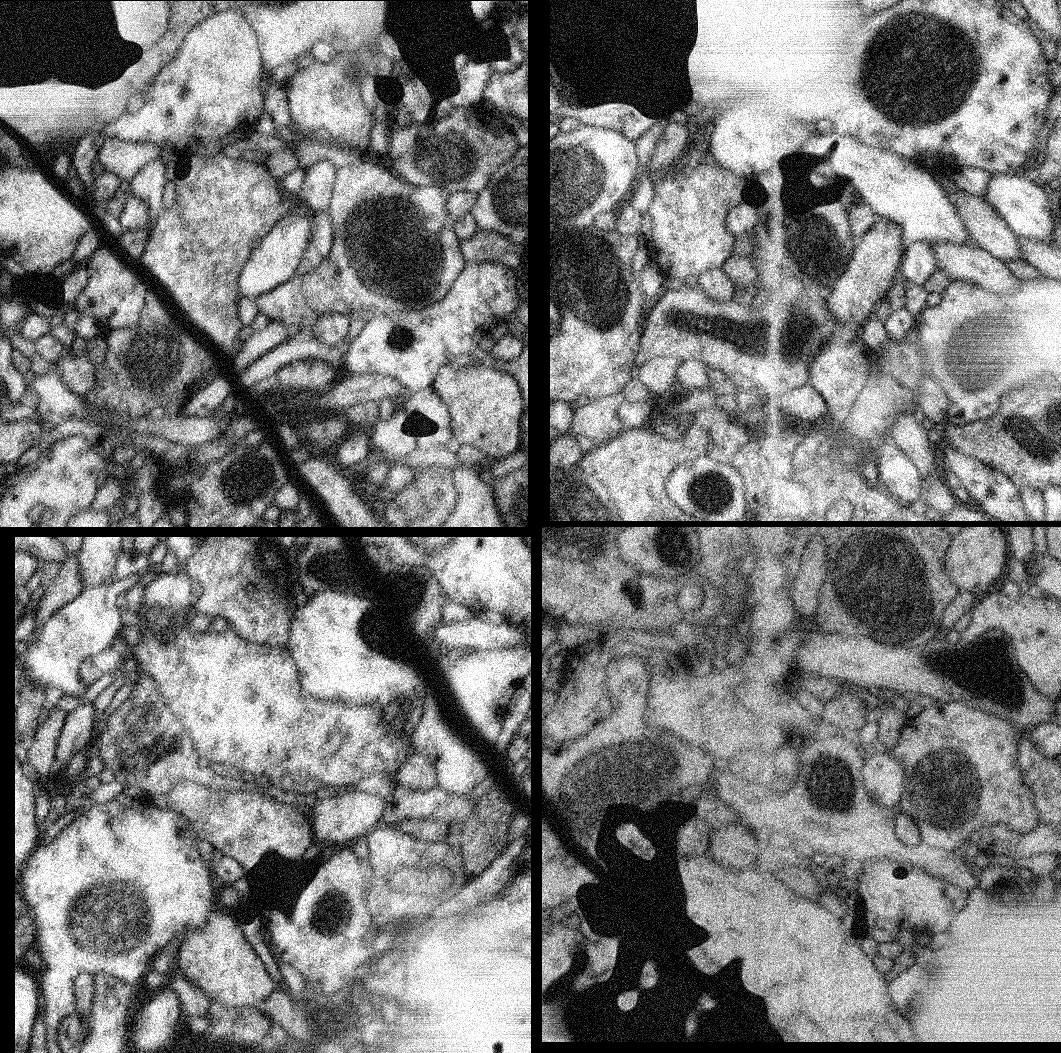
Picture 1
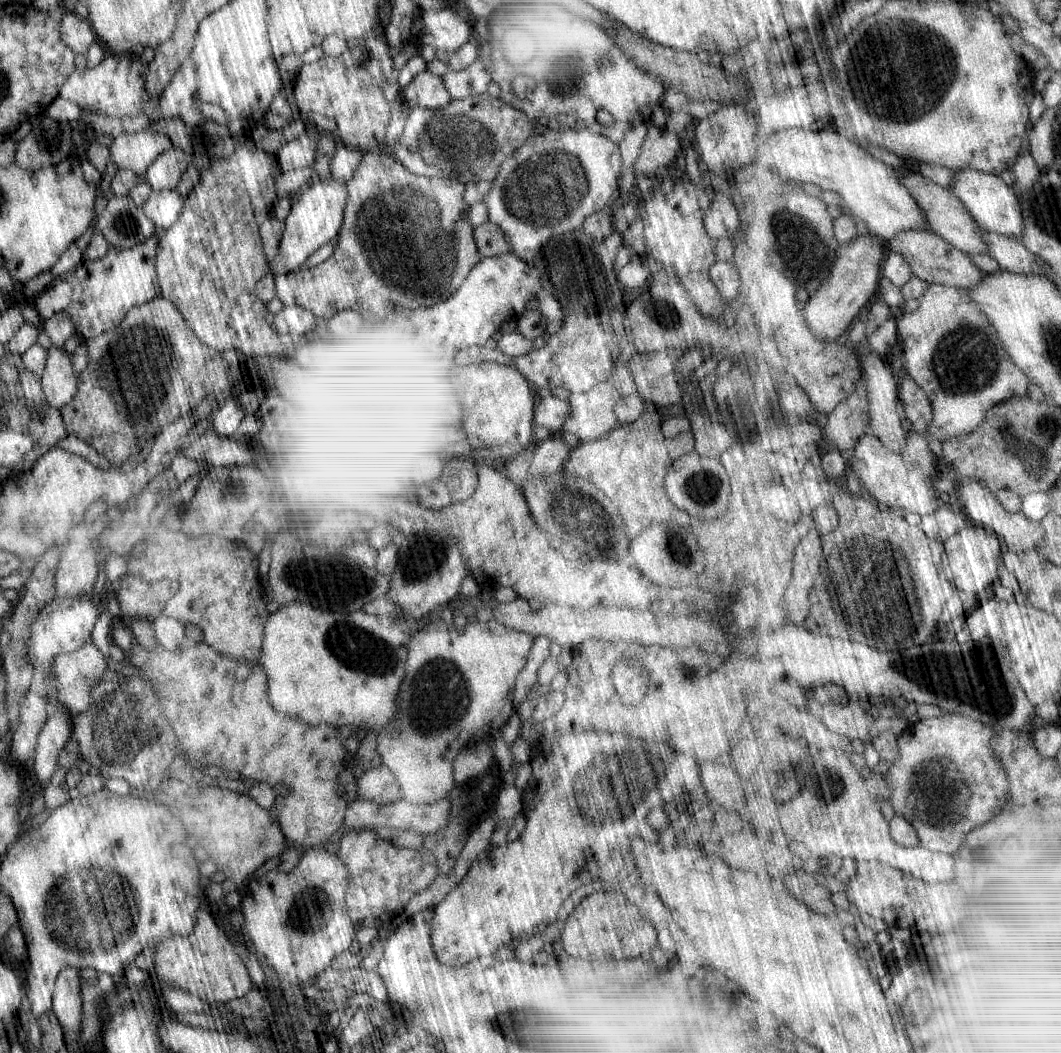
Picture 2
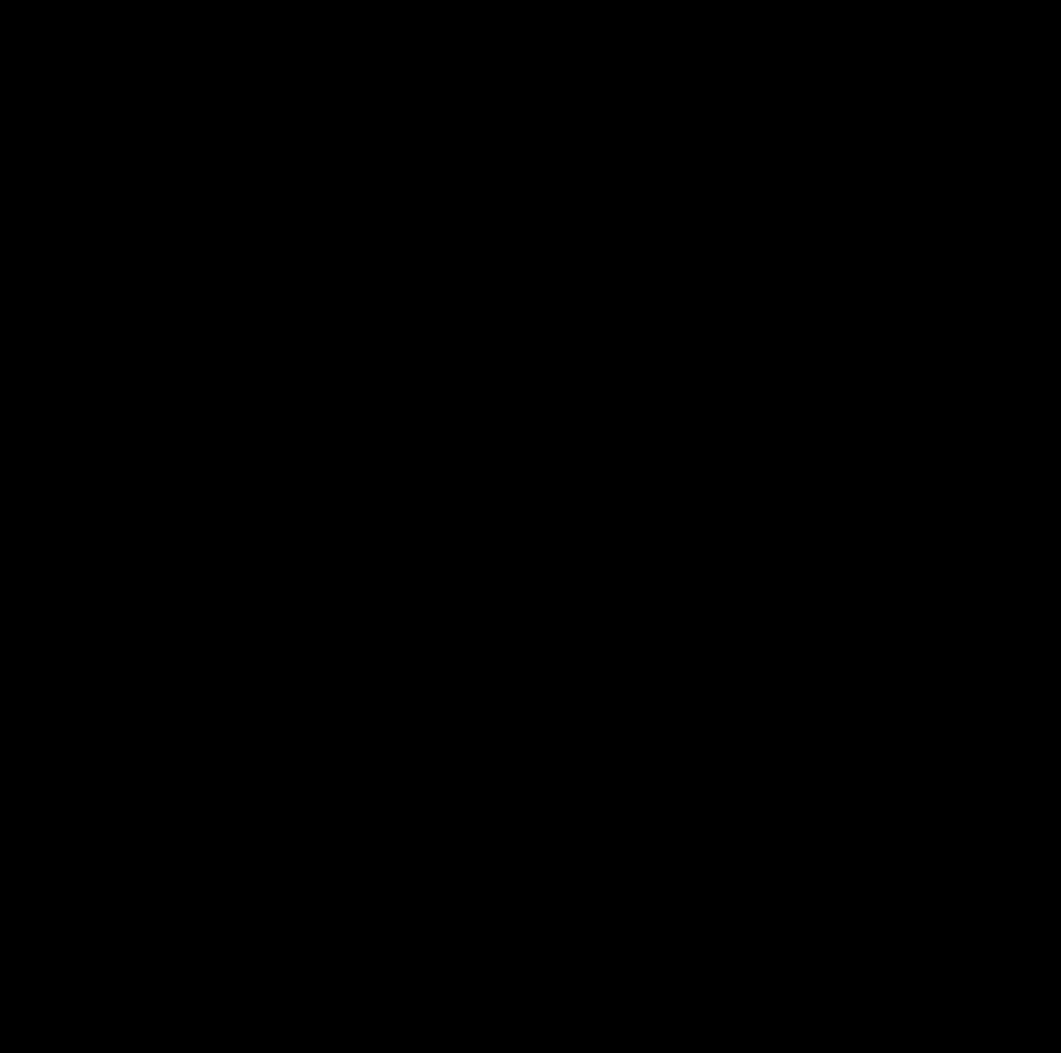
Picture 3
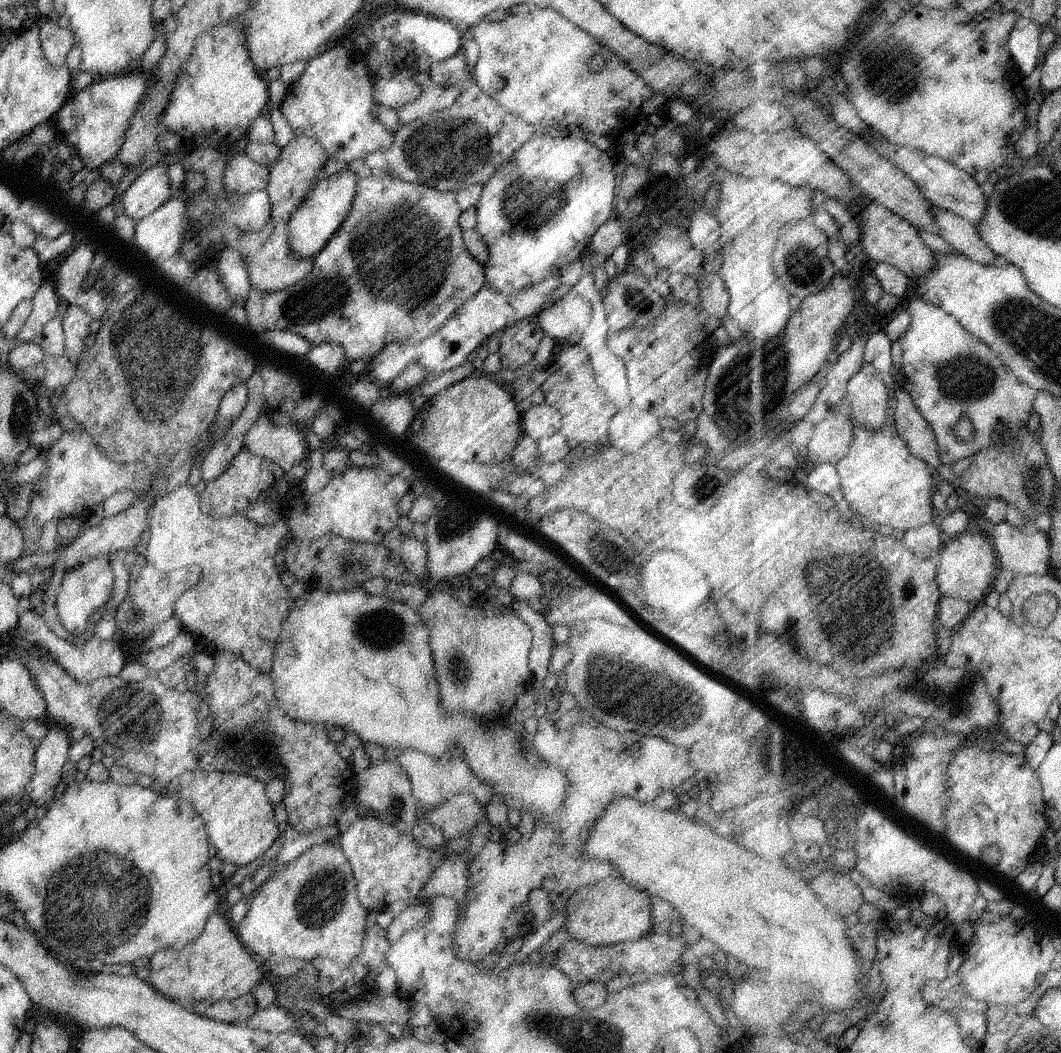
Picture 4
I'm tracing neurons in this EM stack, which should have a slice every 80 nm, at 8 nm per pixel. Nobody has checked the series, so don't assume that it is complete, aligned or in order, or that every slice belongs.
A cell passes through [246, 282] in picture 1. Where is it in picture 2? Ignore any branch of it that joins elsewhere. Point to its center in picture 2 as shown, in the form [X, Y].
[315, 216]

